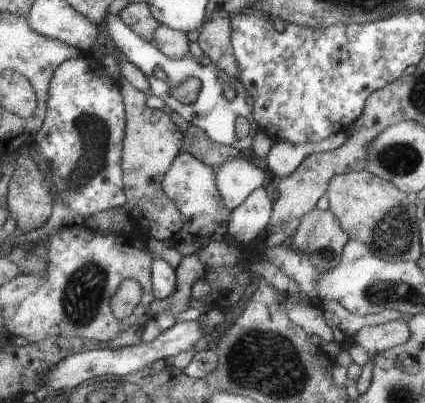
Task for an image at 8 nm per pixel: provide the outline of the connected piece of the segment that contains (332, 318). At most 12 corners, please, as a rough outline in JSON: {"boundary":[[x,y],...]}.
{"boundary":[[333,300],[319,304],[333,339],[349,346],[356,331],[400,319],[397,310],[358,316]]}

